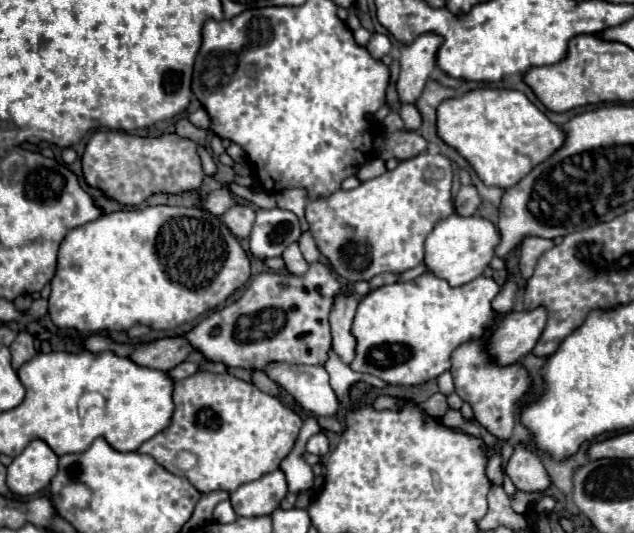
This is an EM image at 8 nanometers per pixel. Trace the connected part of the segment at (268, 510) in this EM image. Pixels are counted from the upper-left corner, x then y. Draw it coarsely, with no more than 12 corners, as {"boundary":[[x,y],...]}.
{"boundary":[[278,468],[230,494],[238,516],[268,516],[288,494]]}

